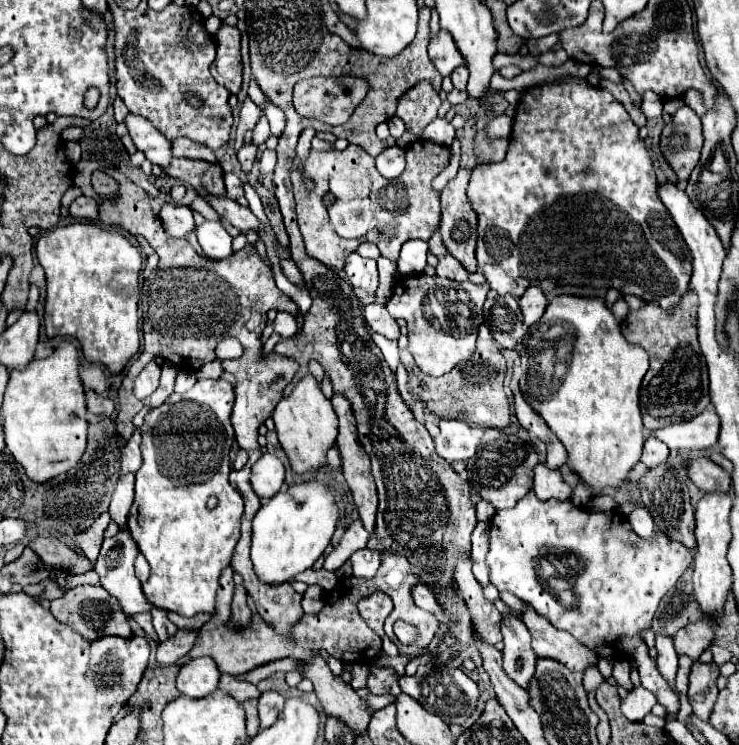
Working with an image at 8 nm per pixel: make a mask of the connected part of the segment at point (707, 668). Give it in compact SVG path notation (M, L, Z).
M696 661L692 665L688 701L694 709L694 715L704 723L710 721L710 711L712 711L716 697L718 697L716 679L718 679L718 665L716 663Z

